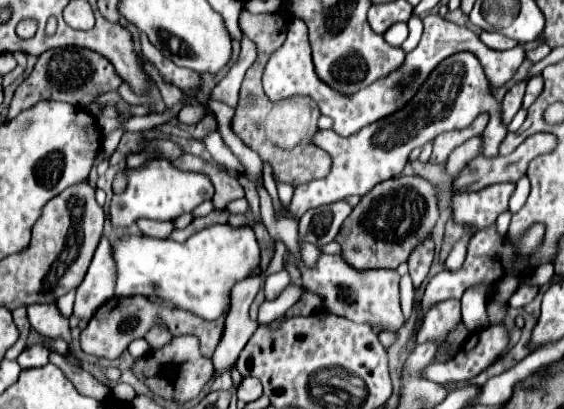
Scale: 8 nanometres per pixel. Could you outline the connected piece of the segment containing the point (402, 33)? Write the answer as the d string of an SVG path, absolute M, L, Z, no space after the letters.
M395 23L393 27L389 27L389 29L383 33L383 37L385 37L385 41L387 41L389 45L399 47L399 45L407 39L407 23Z

